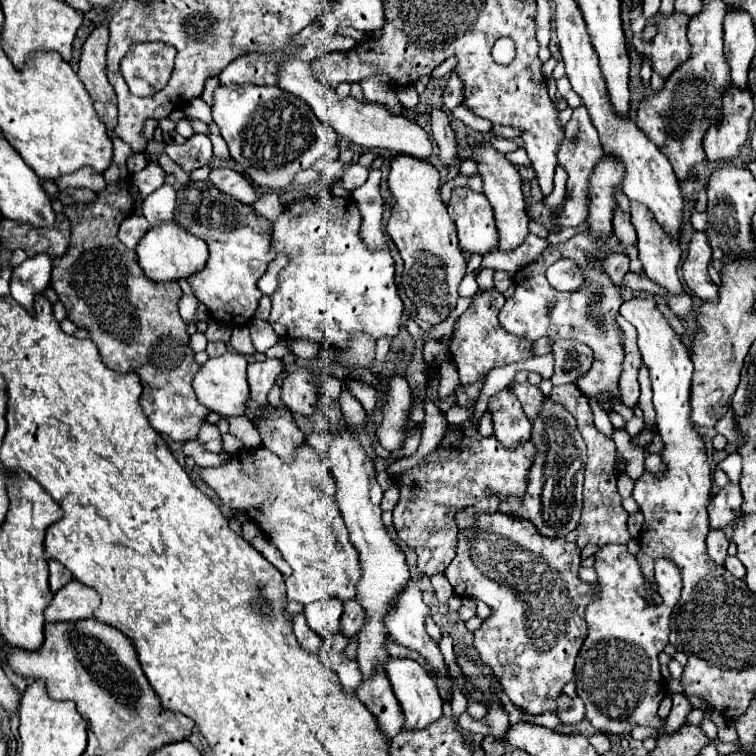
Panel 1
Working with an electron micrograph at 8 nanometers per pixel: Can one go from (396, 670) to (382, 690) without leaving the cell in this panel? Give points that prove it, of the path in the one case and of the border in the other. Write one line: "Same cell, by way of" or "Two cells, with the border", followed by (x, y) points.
Two cells, with the border (384, 670), (388, 681), (393, 686), (393, 692), (397, 700), (399, 700), (400, 709), (404, 716), (402, 731)

